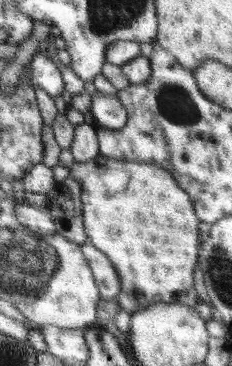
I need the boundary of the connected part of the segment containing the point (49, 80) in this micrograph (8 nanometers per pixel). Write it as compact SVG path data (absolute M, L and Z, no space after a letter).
M47 50L36 53L28 68L35 85L44 89L53 99L62 95L64 90L62 75Z

